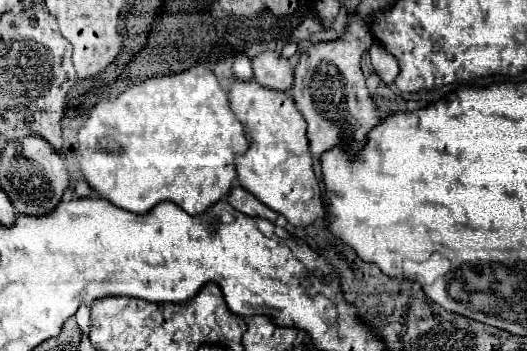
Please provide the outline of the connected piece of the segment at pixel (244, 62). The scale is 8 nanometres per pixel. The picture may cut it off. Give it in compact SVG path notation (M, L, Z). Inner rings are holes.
M238 55L234 61L234 73L240 81L252 81L252 67L250 67L250 59L246 55Z

